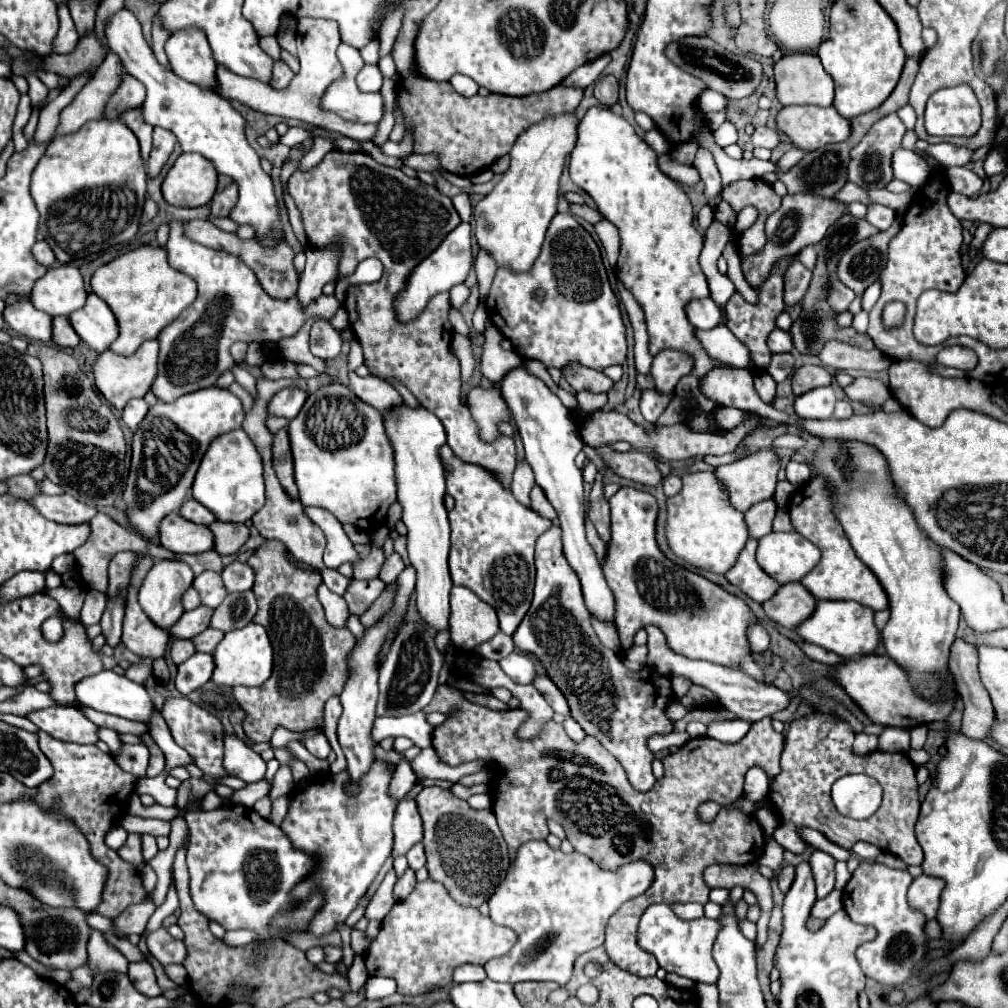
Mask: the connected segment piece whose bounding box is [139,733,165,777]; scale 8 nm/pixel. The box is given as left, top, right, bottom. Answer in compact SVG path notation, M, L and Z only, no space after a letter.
M149 733L139 735L139 737L145 741L145 745L151 751L151 761L149 761L149 767L147 767L147 777L157 777L163 771L163 767L165 767L165 757L163 757L161 749L157 747L157 743L149 737Z

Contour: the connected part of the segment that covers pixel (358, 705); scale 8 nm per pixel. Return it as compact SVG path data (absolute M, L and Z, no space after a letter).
M407 565L403 569L403 575L399 575L397 585L397 597L395 597L395 605L393 609L371 629L365 631L363 641L357 641L353 653L351 653L351 677L341 693L341 705L343 705L343 715L339 719L339 743L341 749L347 757L347 773L349 773L349 783L347 783L347 795L355 795L359 793L359 781L365 773L369 773L371 765L377 761L377 755L373 753L375 741L371 737L371 729L373 729L373 721L375 721L375 703L377 703L377 671L379 671L379 649L385 641L385 635L389 629L397 627L407 611L409 605L409 597L415 589L415 579L417 579L417 571L413 565Z

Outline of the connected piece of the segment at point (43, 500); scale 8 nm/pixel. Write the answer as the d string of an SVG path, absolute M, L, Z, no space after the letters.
M37 495L35 499L31 499L31 503L37 507L37 511L43 517L49 517L55 523L87 523L95 517L97 509L83 505L81 501L77 501L71 495L57 495L57 497L49 497L49 495Z

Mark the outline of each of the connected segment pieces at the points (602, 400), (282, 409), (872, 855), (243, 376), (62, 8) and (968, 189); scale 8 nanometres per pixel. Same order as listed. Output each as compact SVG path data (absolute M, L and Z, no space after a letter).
M581 391L575 395L579 401L579 413L593 413L597 409L603 409L607 403L607 395L605 393L587 393Z
M299 387L281 389L281 391L271 399L269 415L279 415L279 417L293 419L293 417L299 413L299 409L303 407L307 395L309 395L309 393L303 391L303 389L299 389Z
M863 841L855 843L855 845L853 845L853 851L855 851L861 859L867 859L867 861L875 861L877 855L881 853L879 847L875 847L875 845L871 845L871 843L863 843Z
M235 365L232 369L232 373L235 377L235 381L240 383L247 391L250 392L252 395L254 401L256 397L256 379L244 368L241 367L241 365Z
M57 5L57 13L59 13L59 33L57 33L57 41L55 41L55 53L71 53L71 49L77 45L79 41L79 33L75 29L75 23L69 15L67 5Z
M967 167L945 169L945 181L947 181L951 191L961 193L965 197L973 197L983 185L983 181L973 171L969 171Z

